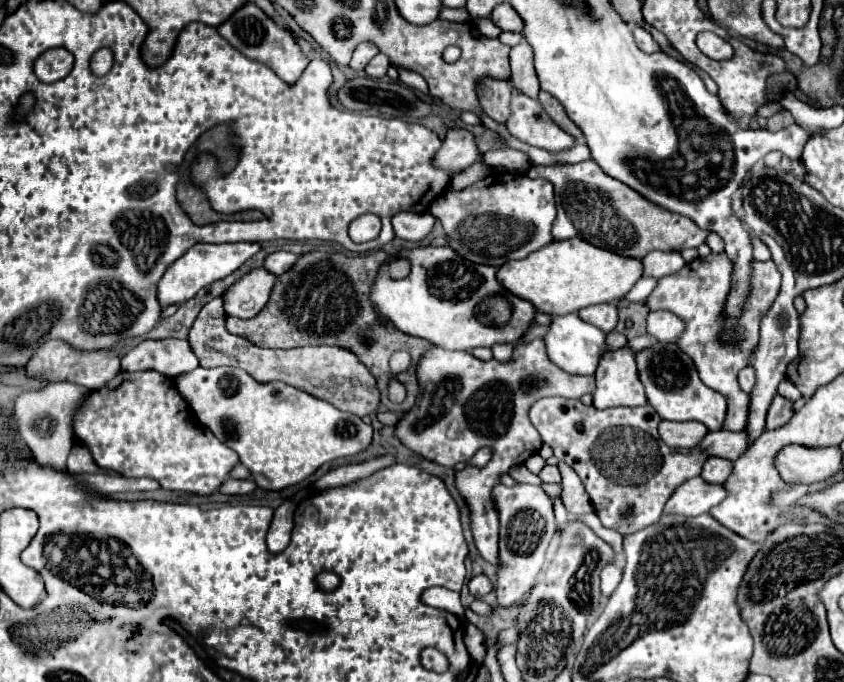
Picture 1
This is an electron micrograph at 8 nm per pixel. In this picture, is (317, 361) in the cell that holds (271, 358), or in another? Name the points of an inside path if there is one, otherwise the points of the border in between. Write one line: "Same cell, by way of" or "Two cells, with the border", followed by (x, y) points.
Same cell, by way of (308, 362)

